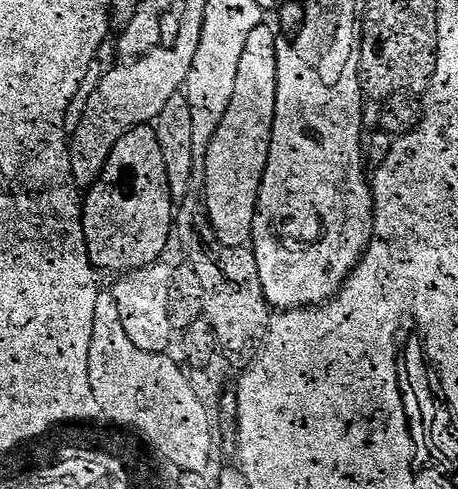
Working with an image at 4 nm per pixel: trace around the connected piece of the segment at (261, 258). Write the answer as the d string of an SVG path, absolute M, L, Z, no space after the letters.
M335 97L335 121L284 121L280 122L279 128L271 135L271 147L267 167L263 175L263 183L257 200L257 214L253 224L253 240L251 248L255 259L258 260L259 275L262 279L263 289L267 300L274 310L284 311L287 309L308 309L311 305L323 305L337 295L345 280L353 274L353 268L361 262L363 255L369 249L373 238L373 187L370 174L365 174L365 153L361 150L361 133L363 134L363 121L360 116L349 118L345 110L350 108L347 99Z

